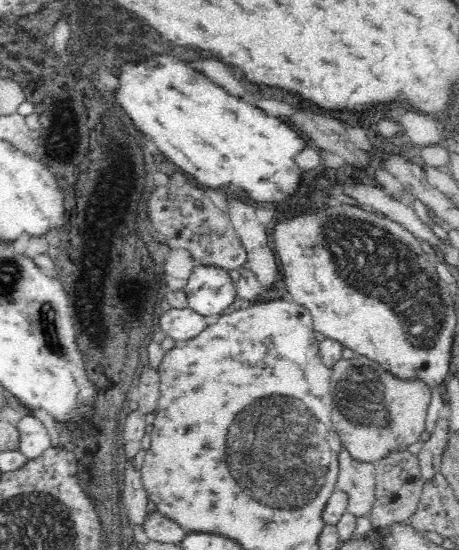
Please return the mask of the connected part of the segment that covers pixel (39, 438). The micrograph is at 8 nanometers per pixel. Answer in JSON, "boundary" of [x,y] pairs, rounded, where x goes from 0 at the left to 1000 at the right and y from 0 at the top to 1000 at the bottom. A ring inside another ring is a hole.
{"boundary":[[[70,755],[50,756],[35,771],[44,787],[44,820],[50,822],[61,835],[85,831],[92,820],[113,815],[111,791],[102,784],[102,776]]]}

